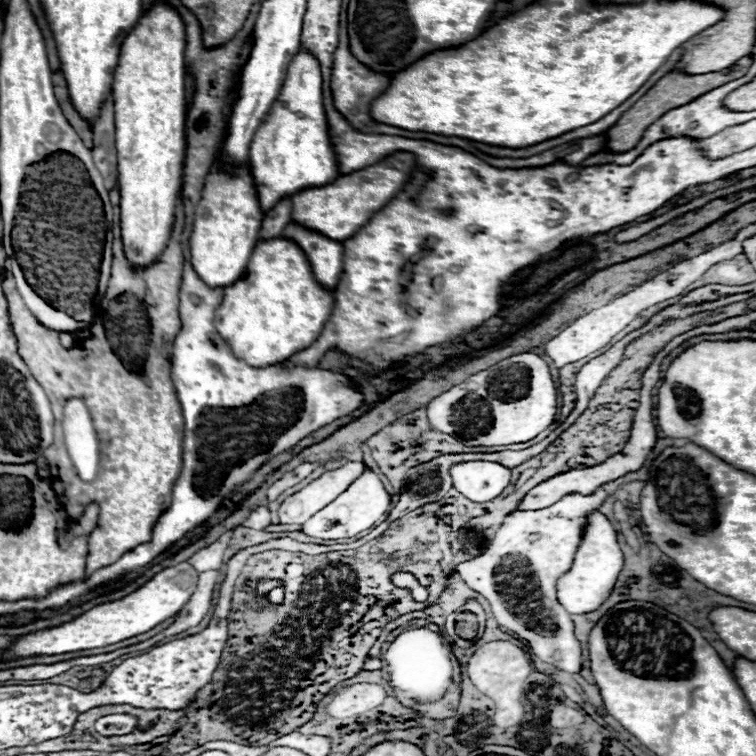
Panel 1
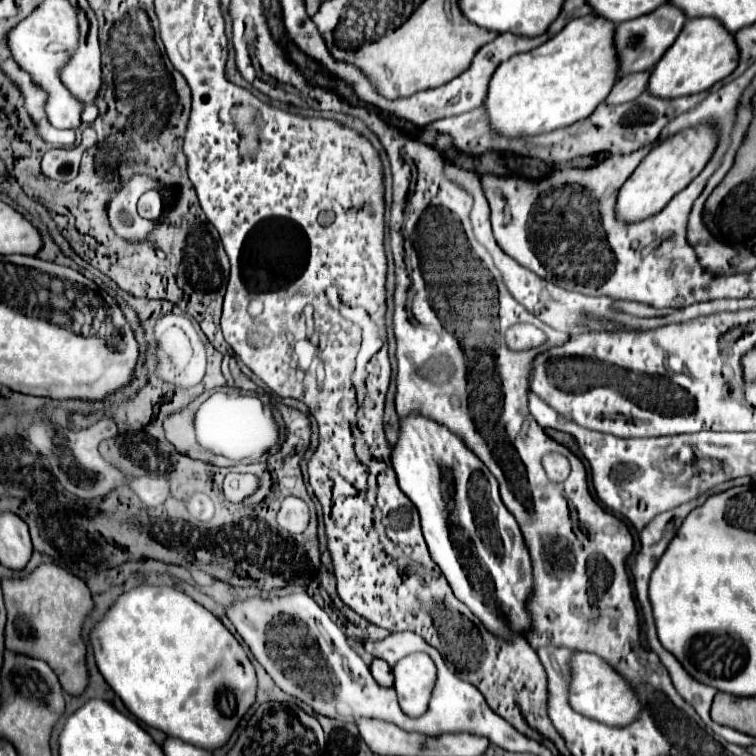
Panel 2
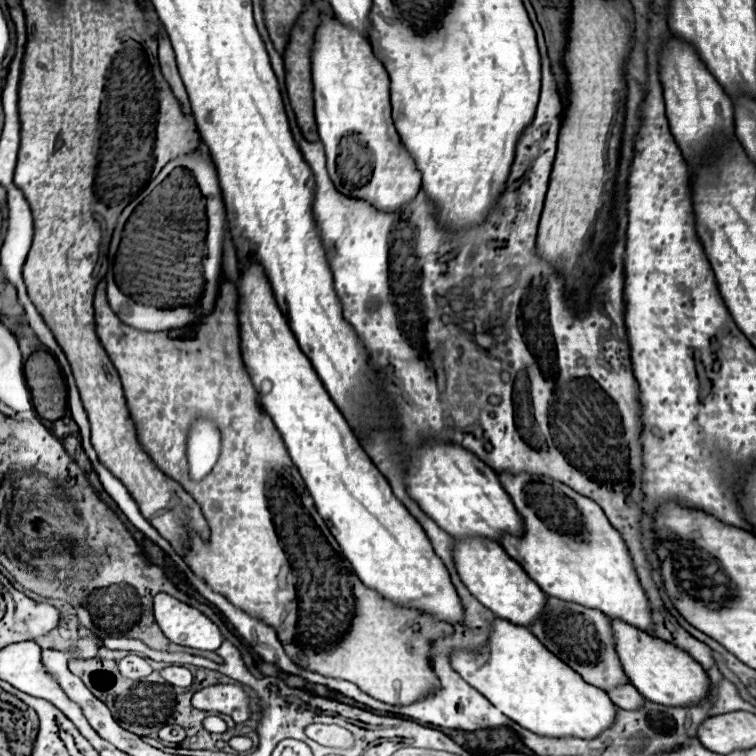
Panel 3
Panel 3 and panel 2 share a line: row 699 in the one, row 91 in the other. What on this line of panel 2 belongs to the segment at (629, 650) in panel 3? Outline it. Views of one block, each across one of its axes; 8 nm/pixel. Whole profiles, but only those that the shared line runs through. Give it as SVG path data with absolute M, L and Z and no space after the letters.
M688 20L676 38L676 42L666 50L660 62L654 66L646 92L664 100L692 96L712 88L716 82L724 80L738 66L738 48L734 36L728 36L716 20Z

